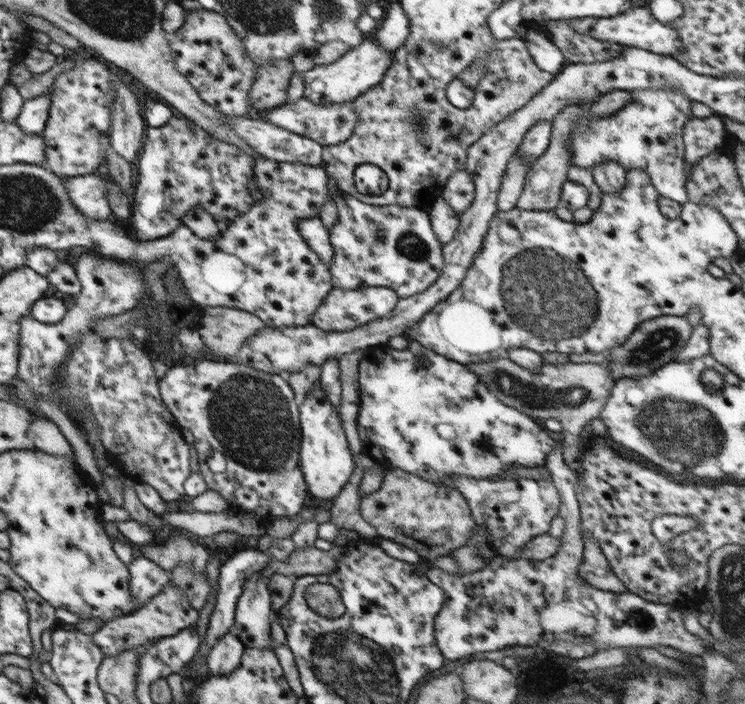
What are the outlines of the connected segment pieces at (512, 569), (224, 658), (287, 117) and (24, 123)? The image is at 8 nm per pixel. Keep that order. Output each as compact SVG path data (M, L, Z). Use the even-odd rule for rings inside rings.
M554 449L546 456L545 466L550 472L554 485L558 488L561 498L559 515L565 520L565 529L556 554L546 560L538 561L495 555L481 570L456 575L434 567L428 569L425 575L446 593L446 602L434 618L434 635L440 650L447 654L449 660L456 660L477 652L492 652L492 650L500 650L516 644L538 647L538 641L551 638L551 634L560 634L562 624L564 624L564 628L568 628L568 632L574 630L574 634L578 634L578 636L582 634L582 630L590 632L590 638L598 642L596 646L606 648L606 650L619 646L628 648L671 646L683 654L704 656L706 641L685 630L680 610L668 606L667 603L658 604L644 600L630 592L615 593L598 590L598 588L588 586L580 578L578 565L584 556L584 541L580 528L581 512L575 495L577 477L574 475L574 471L566 466L563 452L560 449Z
M230 631L216 639L207 656L207 665L210 675L230 675L240 665L245 651L243 642Z
M304 96L295 103L284 103L278 107L268 109L260 114L258 120L262 122L270 122L276 124L280 128L284 127L294 134L307 136L322 146L334 146L344 142L350 138L358 120L358 113L354 111L352 101L344 101L342 103L334 103L330 105L314 104Z
M50 91L32 100L24 101L21 113L15 120L26 134L43 134L50 110Z

